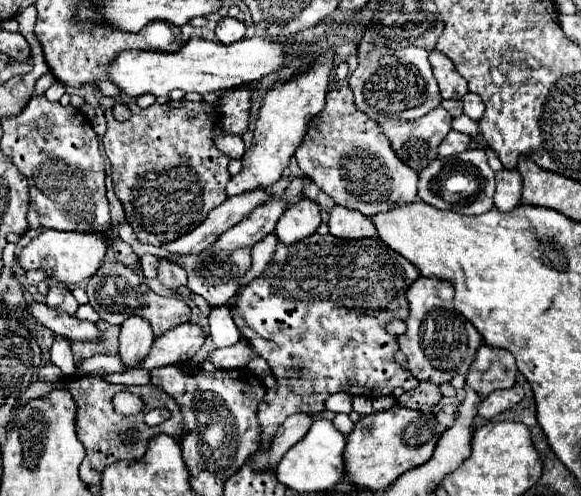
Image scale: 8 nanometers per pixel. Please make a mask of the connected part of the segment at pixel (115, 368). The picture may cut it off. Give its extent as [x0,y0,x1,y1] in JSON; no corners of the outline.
[76,354,125,373]

